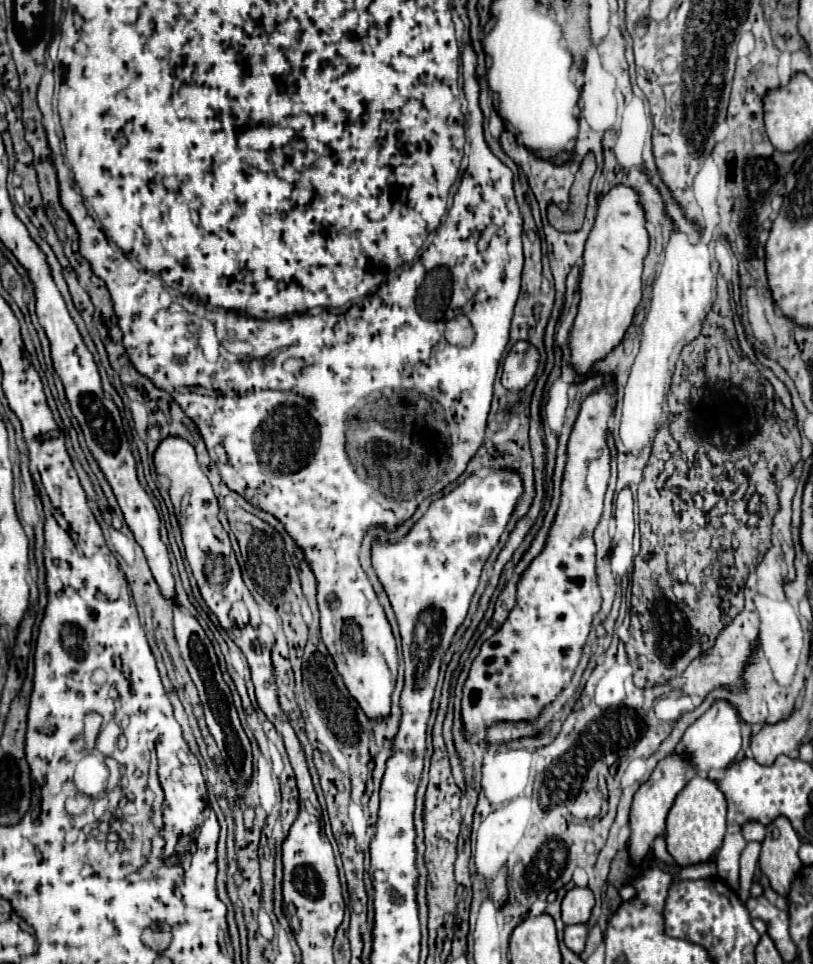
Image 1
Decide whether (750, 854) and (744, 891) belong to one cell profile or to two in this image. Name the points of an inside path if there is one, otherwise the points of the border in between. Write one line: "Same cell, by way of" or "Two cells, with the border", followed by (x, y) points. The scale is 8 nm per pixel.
Same cell, by way of (745, 873)

